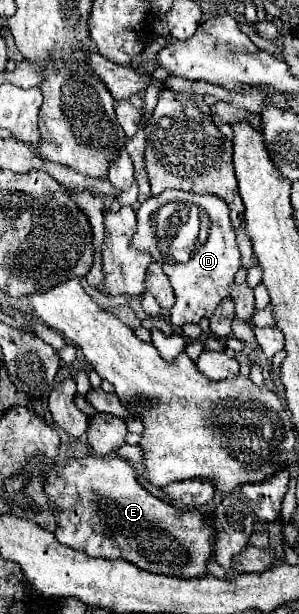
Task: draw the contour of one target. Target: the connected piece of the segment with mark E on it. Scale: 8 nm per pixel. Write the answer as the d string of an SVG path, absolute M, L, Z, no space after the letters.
M118 455L108 457L84 457L70 459L66 463L54 465L50 471L44 491L50 495L54 507L58 529L56 539L76 551L84 551L90 557L120 557L132 565L158 575L170 575L180 579L196 579L210 575L208 563L212 559L216 531L212 531L212 517L206 517L200 511L178 509L158 497L154 497L136 477L136 469Z

